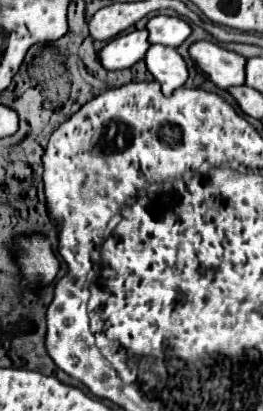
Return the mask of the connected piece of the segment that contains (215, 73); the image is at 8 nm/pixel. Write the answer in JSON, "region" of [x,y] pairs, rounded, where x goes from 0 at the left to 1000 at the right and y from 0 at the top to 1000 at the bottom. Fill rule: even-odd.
{"region":[[[806,100],[738,105],[722,114],[722,139],[768,168],[768,178],[837,217],[928,207],[935,197],[935,144]]]}

